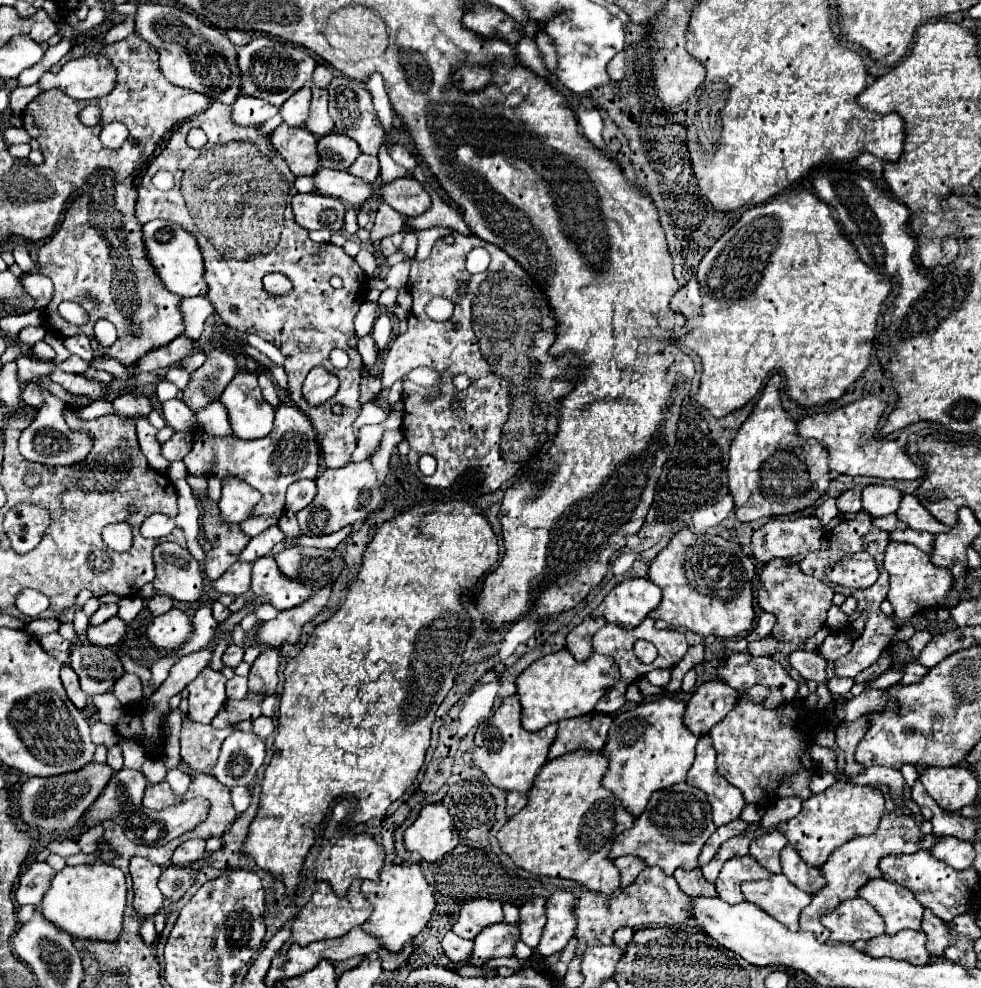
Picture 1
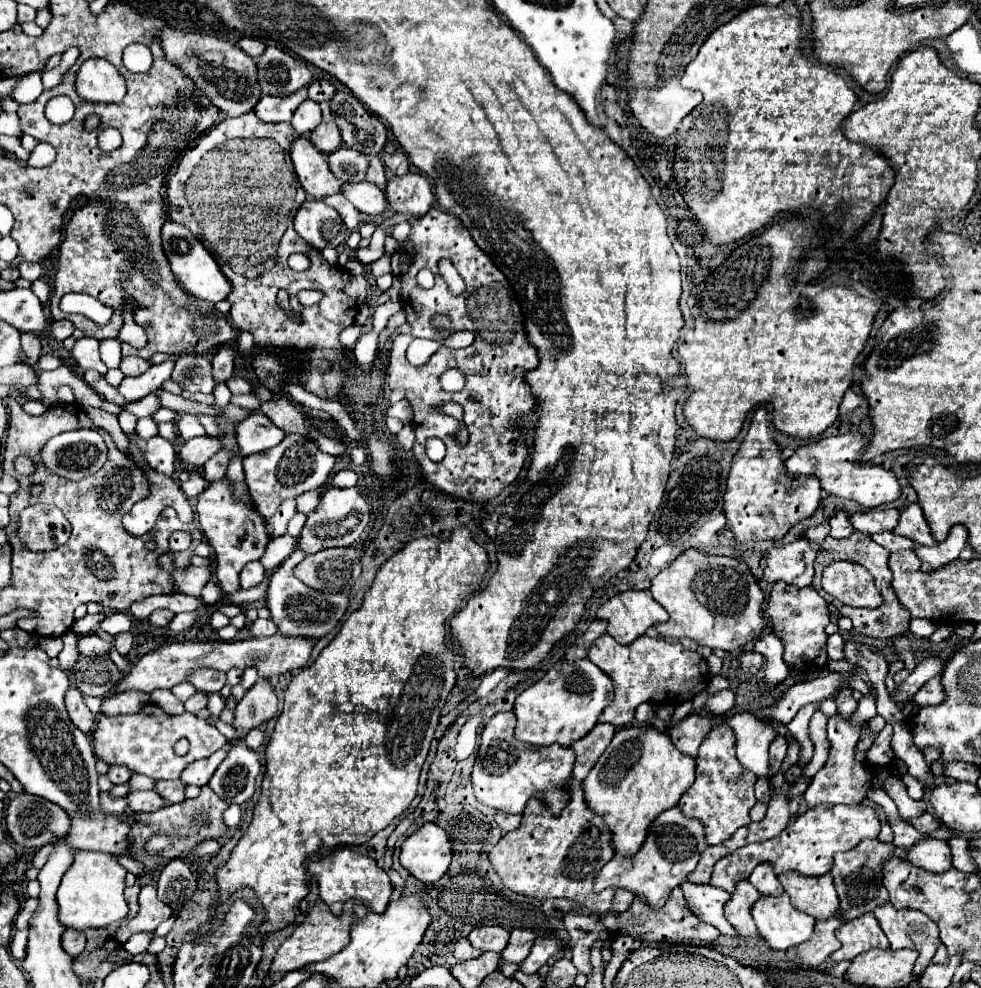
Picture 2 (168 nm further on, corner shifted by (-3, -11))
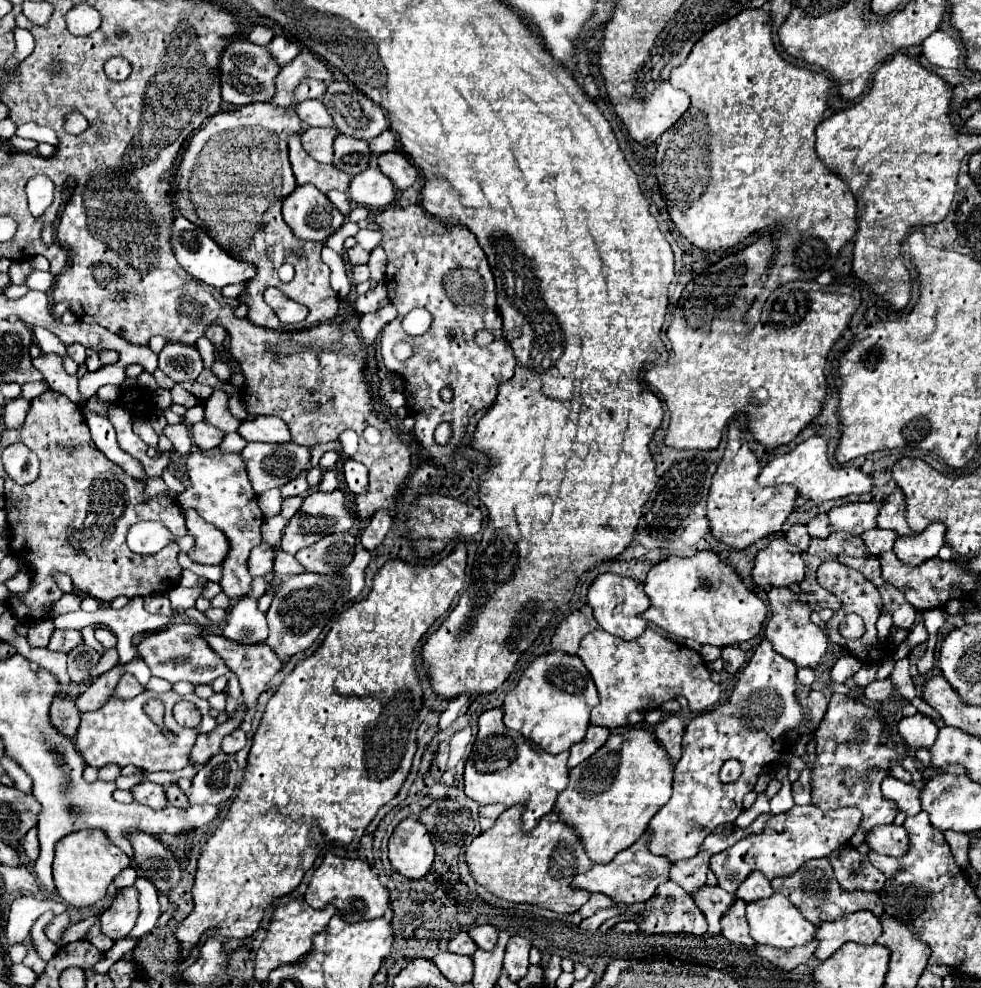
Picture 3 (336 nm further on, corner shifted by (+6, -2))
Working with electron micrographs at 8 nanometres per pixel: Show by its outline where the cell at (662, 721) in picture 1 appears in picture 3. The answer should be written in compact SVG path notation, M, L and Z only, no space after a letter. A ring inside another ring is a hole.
M628 727L624 731L612 733L608 741L578 767L570 769L570 783L558 795L554 809L562 815L564 821L574 825L578 835L582 835L586 853L594 863L612 861L616 853L630 847L646 829L648 821L656 815L656 811L670 799L672 795L672 775L674 763L670 763L670 755L666 749L654 739L654 735L644 727Z

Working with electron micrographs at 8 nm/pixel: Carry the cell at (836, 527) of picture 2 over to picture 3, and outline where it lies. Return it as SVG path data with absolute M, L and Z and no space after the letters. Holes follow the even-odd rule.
M826 513L816 515L816 517L808 523L808 535L810 535L810 537L826 537L826 535L830 535L830 533L832 533L832 529L830 529L828 515L826 515Z

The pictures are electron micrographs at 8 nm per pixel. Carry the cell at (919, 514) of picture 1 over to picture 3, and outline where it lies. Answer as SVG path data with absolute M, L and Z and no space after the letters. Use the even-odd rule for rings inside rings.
M896 489L882 505L878 515L878 527L894 529L898 535L914 535L914 531L906 523L906 497L900 489Z

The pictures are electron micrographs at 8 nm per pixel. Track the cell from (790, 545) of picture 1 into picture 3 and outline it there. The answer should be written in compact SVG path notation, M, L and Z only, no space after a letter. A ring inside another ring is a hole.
M776 537L756 553L752 579L762 587L788 587L792 583L800 583L804 579L804 571L800 549L784 537Z

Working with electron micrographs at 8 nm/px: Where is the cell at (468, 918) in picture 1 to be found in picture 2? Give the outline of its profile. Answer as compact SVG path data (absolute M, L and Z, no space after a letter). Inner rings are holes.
M481 926L469 934L469 942L483 952L501 952L507 946L507 940L509 930L503 926Z

